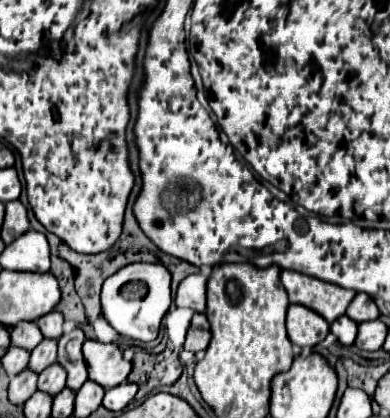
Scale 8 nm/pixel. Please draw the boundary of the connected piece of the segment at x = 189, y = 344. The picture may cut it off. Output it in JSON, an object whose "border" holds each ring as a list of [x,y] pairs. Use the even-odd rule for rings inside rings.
{"border":[[[194,314],[186,342],[184,342],[184,350],[190,350],[190,352],[206,350],[210,344],[210,338],[212,334],[210,334],[210,324],[206,314]]]}

